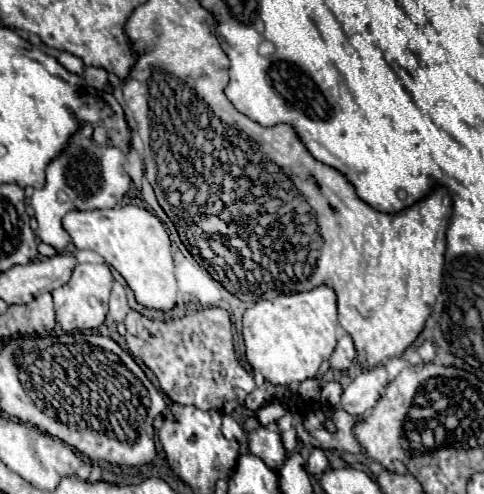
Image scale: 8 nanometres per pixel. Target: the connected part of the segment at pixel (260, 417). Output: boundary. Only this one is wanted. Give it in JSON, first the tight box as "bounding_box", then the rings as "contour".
{"bounding_box":[256,400,288,426],"contour":[[[274,400],[274,402],[262,406],[262,408],[256,412],[256,420],[258,420],[260,426],[270,426],[270,424],[276,424],[286,412],[288,412],[288,410],[286,410],[278,400]]]}

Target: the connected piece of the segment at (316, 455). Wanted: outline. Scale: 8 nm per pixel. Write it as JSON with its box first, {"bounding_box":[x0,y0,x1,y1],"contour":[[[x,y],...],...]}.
{"bounding_box":[306,448,328,476],"contour":[[[314,448],[314,450],[310,452],[308,464],[306,464],[308,474],[318,476],[318,474],[322,474],[326,468],[328,468],[328,458],[326,458],[326,454],[324,454],[320,448]]]}

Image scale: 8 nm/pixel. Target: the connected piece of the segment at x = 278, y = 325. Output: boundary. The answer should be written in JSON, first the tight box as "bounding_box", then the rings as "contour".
{"bounding_box":[244,284,337,386],"contour":[[[320,284],[308,292],[280,294],[272,300],[258,300],[244,312],[246,358],[266,380],[276,386],[298,384],[314,378],[320,364],[330,358],[337,345],[337,297],[330,284]]]}

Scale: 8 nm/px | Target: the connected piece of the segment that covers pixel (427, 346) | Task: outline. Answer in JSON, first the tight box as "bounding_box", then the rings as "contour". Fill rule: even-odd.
{"bounding_box":[418,340,436,362],"contour":[[[426,340],[418,346],[418,354],[422,356],[424,362],[432,362],[436,358],[436,344],[432,340]]]}

